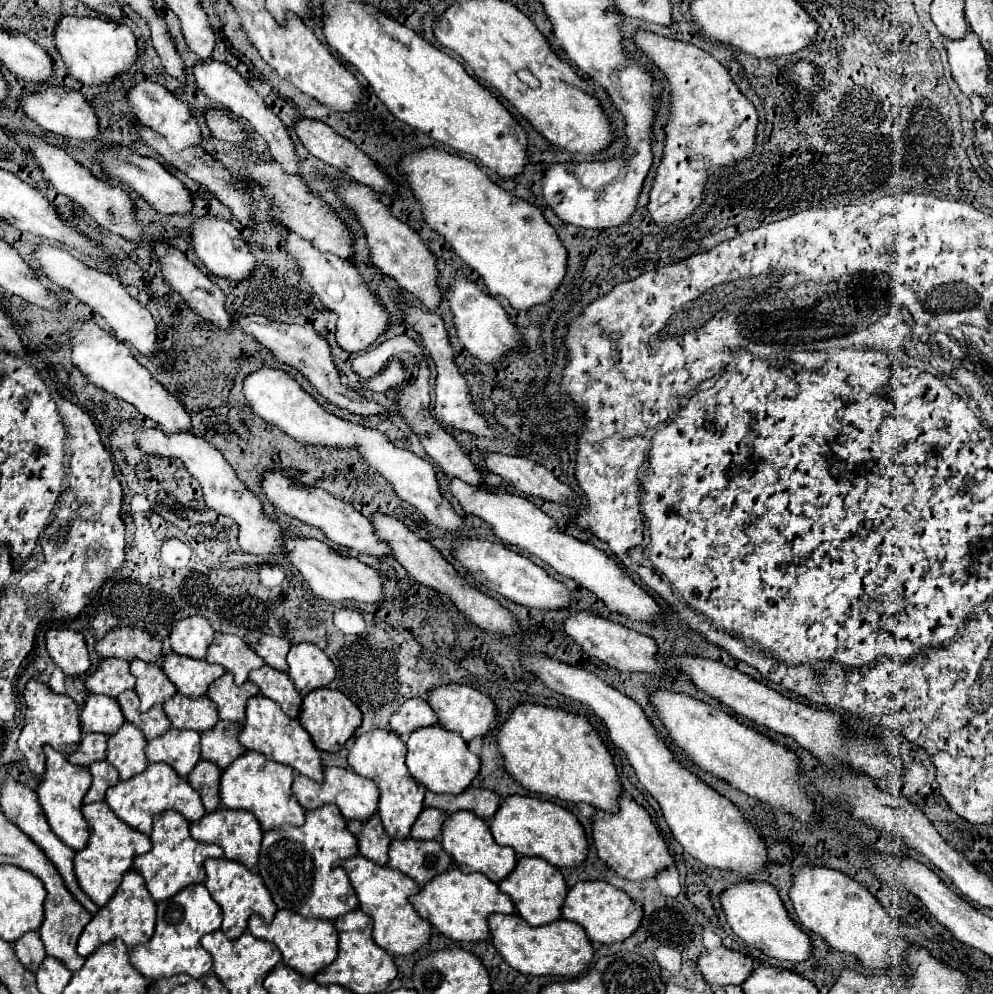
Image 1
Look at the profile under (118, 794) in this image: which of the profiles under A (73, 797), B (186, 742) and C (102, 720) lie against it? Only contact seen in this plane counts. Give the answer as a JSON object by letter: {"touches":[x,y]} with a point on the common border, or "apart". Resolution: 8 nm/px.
{"A":"apart","B":{"touches":[170,767]},"C":"apart"}

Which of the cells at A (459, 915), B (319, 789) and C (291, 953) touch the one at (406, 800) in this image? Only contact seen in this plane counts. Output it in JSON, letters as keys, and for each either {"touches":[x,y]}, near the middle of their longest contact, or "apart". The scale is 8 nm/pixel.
{"A":"apart","B":{"touches":[372,781]},"C":"apart"}

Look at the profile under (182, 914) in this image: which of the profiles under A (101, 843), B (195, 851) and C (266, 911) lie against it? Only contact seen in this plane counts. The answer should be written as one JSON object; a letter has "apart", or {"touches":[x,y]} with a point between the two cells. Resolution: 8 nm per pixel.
{"A":"apart","B":{"touches":[179,891]},"C":{"touches":[215,902]}}

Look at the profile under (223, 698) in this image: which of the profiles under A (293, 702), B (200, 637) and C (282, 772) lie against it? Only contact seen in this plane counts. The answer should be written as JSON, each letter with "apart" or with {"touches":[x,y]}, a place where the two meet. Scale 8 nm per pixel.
{"A":{"touches":[255,684]},"B":"apart","C":"apart"}

